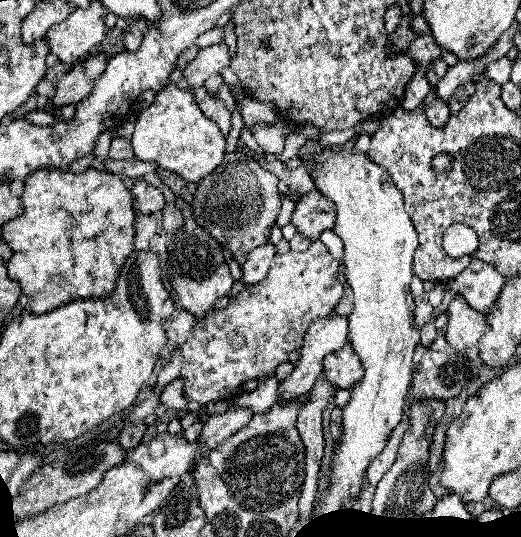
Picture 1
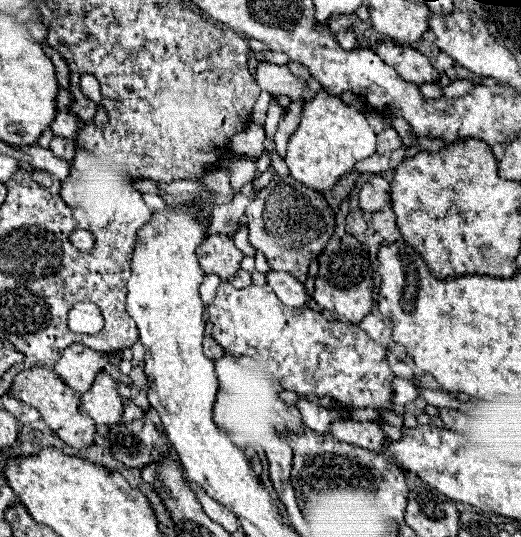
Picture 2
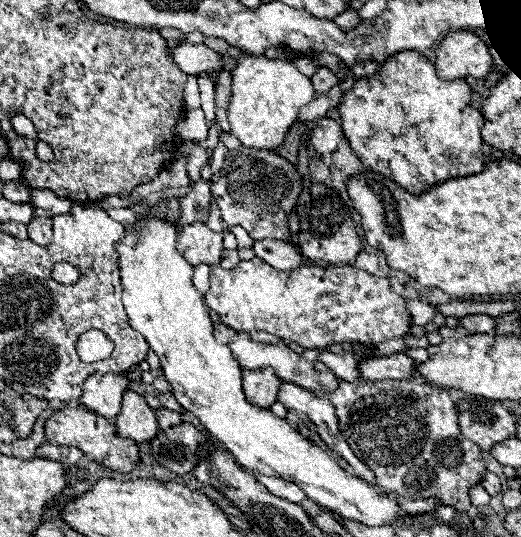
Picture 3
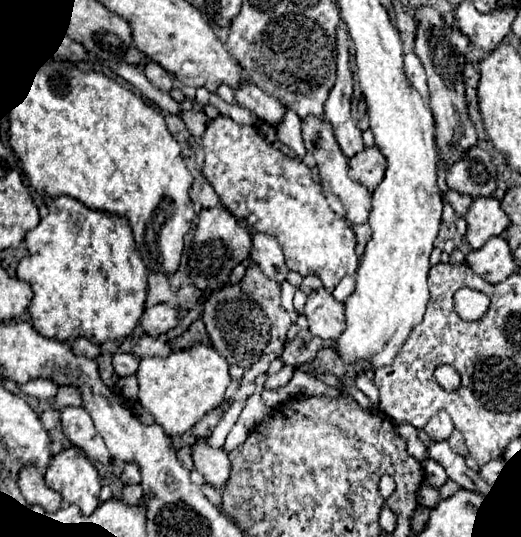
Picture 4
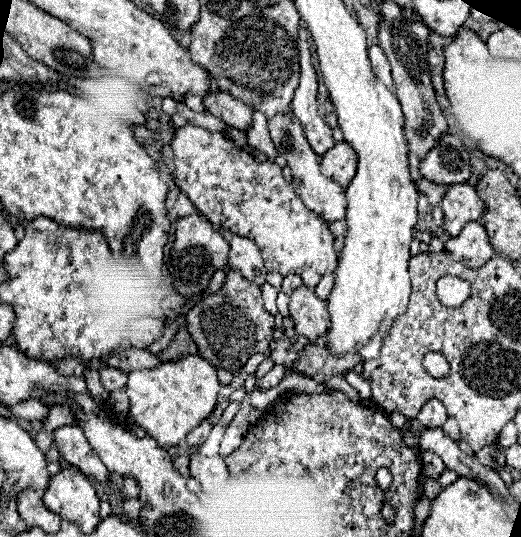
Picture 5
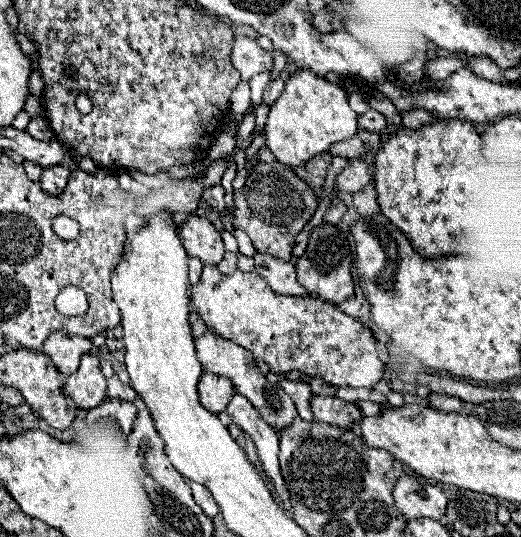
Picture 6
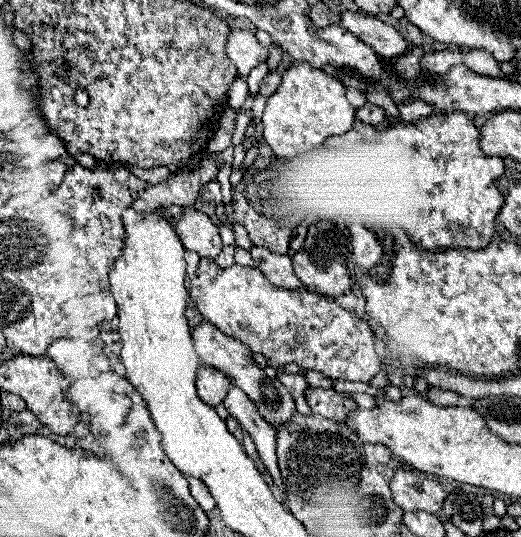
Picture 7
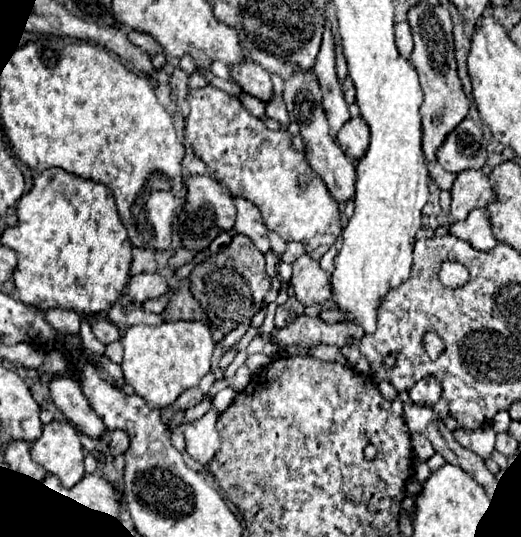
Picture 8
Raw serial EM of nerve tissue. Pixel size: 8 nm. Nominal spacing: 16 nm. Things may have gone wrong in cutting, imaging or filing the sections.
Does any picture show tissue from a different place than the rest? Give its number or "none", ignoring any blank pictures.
none

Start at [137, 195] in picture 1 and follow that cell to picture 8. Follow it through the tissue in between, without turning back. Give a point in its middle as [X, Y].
[145, 285]

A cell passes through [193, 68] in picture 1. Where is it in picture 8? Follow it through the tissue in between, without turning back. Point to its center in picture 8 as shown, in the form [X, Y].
[201, 438]

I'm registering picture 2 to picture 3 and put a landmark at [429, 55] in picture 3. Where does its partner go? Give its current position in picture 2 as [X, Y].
[497, 151]

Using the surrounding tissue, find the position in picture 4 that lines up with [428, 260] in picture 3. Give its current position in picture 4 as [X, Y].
[158, 159]

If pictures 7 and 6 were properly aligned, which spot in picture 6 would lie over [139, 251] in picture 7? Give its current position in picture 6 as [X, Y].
[142, 258]

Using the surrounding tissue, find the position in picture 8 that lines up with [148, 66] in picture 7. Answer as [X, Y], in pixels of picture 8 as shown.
[296, 457]

